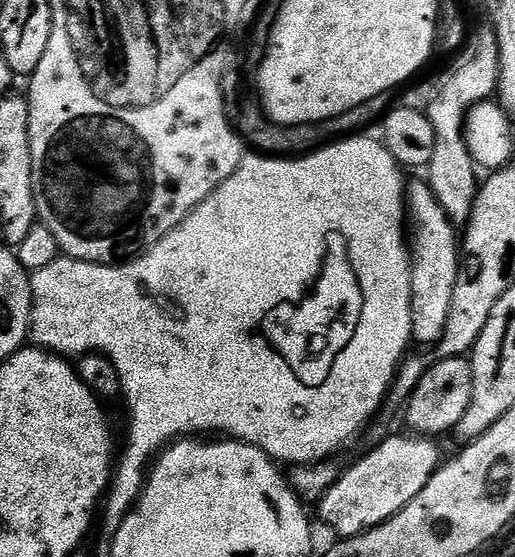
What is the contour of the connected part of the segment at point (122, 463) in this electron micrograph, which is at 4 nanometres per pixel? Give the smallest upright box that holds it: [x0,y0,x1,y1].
[30,136,412,534]

